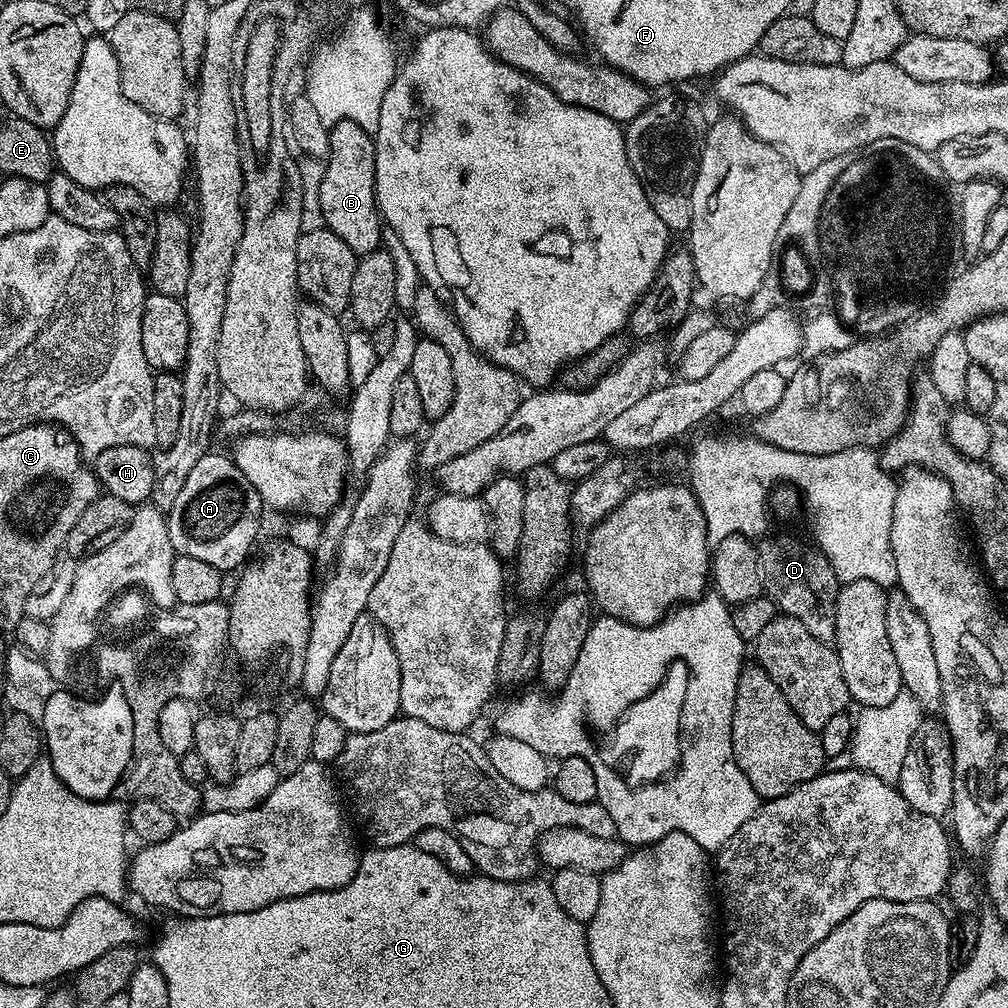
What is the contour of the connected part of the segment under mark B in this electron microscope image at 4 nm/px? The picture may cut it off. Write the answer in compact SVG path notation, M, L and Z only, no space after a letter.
M338 122L328 133L330 150L324 164L318 202L322 206L324 227L329 228L356 257L381 247L382 217L376 207L376 141L373 133L362 130L358 122Z

